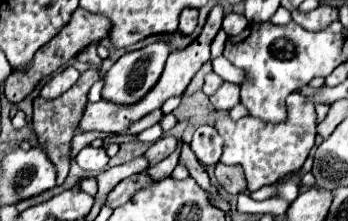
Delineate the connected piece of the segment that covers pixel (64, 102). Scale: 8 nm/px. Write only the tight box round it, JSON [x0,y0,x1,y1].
[32,70,98,186]

